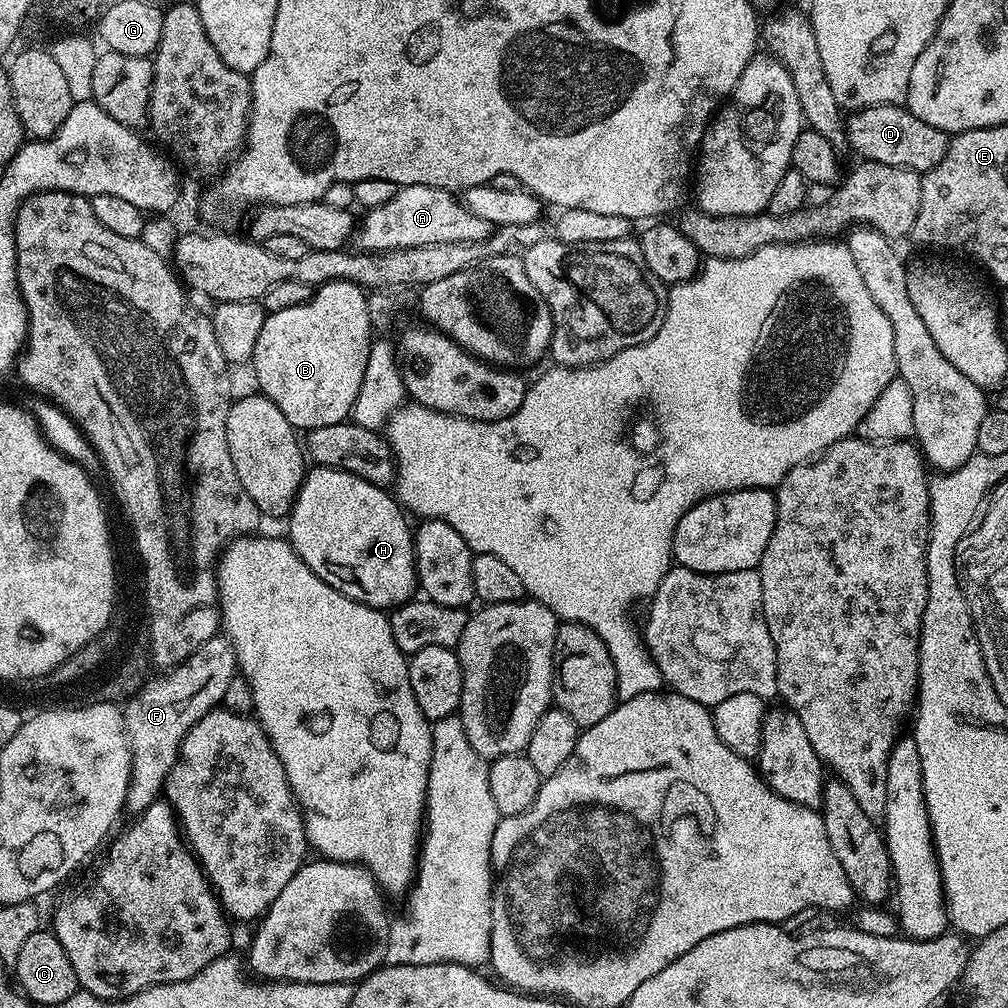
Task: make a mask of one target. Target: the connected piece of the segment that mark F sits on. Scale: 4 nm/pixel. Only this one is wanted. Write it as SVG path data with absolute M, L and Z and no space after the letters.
M217 634L211 636L194 654L190 654L190 658L186 658L175 668L167 669L156 681L146 683L132 699L123 705L124 729L128 731L128 745L132 751L132 773L124 803L129 813L144 812L146 806L153 804L161 795L164 782L180 752L180 743L190 730L190 726L194 726L194 722L198 722L223 701L226 686L230 686L230 678L236 675L238 675L236 655L231 643L227 636Z

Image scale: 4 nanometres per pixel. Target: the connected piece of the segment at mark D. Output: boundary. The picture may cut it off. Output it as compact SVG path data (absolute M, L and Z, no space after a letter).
M883 104L853 111L846 120L846 144L857 152L860 160L886 162L886 166L902 166L918 173L928 172L948 149L949 133L922 122L907 106Z

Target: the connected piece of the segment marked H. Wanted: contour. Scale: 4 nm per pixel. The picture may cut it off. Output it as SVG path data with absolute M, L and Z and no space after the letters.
M316 466L300 483L300 492L286 517L286 536L298 558L302 558L302 562L306 562L306 566L310 566L310 570L322 578L322 582L334 586L334 590L354 602L391 610L400 604L407 604L418 592L414 528L408 525L407 519L409 517L395 495L381 485L371 484L366 482L366 478L358 478L337 468Z

